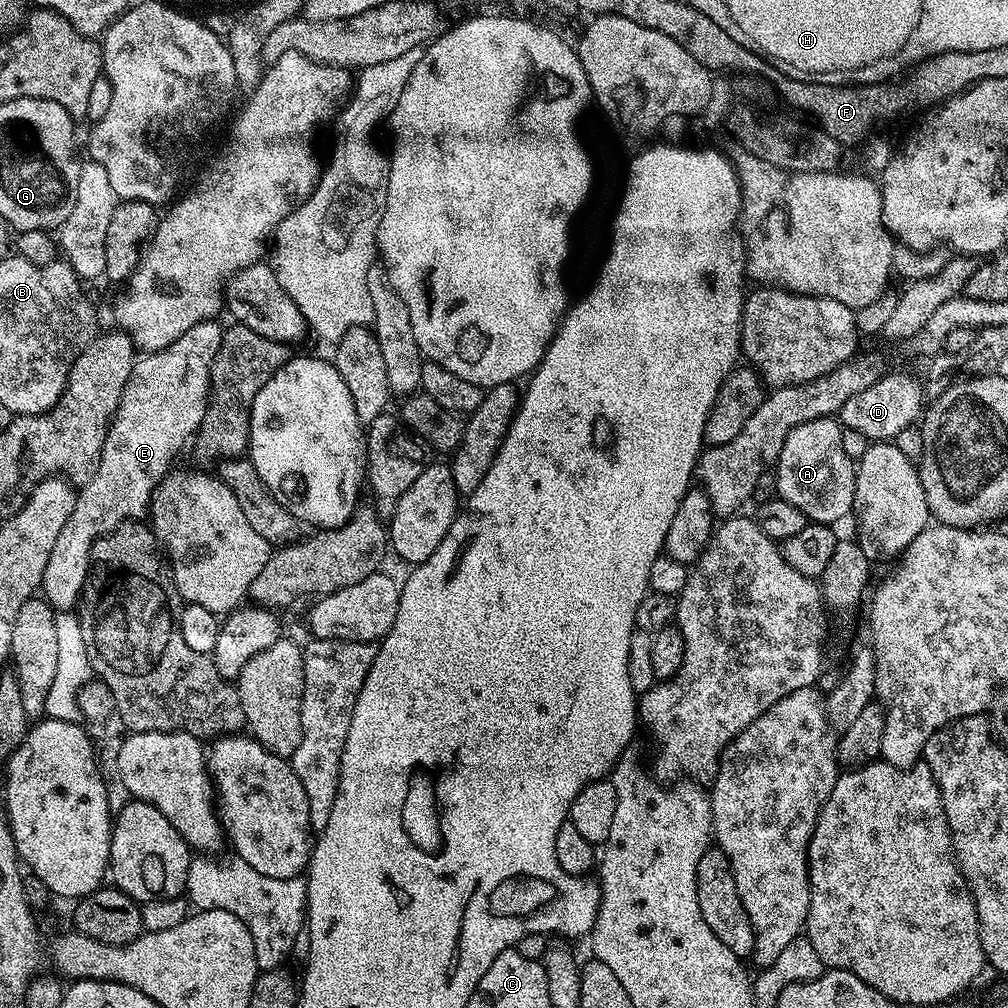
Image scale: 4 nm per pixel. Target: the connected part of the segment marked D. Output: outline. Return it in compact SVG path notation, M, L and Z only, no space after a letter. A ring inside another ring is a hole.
M892 372L881 376L874 386L846 398L838 413L838 420L844 428L858 430L870 442L892 442L901 430L913 427L921 419L925 407L924 388L912 376L904 372ZM921 407L921 408L920 408Z

